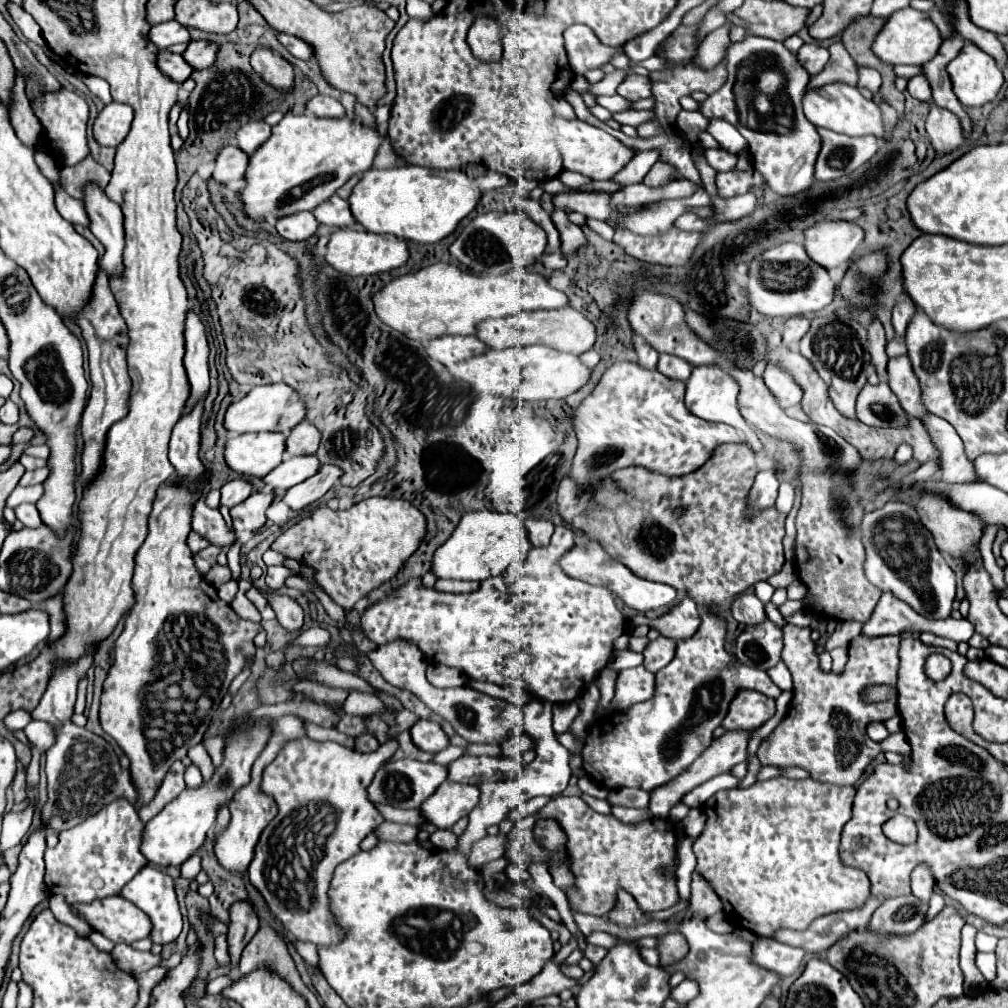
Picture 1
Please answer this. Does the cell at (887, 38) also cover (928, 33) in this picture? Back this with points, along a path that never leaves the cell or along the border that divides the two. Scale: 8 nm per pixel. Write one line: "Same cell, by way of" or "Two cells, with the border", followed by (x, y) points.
Same cell, by way of (907, 34)

